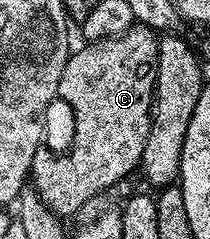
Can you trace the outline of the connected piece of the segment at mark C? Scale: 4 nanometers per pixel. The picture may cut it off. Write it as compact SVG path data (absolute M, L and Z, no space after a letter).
M134 25L129 30L117 35L113 39L103 39L99 43L89 43L82 51L74 50L69 56L67 65L63 69L63 77L59 81L57 94L60 102L65 102L73 110L73 148L66 155L52 155L48 149L42 149L35 153L33 170L31 172L31 183L38 193L39 198L45 202L54 214L60 217L66 215L77 215L81 206L87 201L104 196L104 191L116 188L117 184L128 180L132 171L136 172L141 166L143 149L147 145L147 133L149 132L149 120L153 114L153 90L157 88L157 41L158 36L150 28Z

